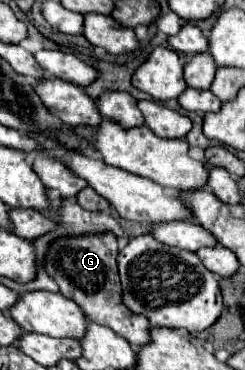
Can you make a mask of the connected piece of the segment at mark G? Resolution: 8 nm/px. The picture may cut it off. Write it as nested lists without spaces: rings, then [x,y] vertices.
[[[112,233],[102,235],[86,235],[86,237],[66,237],[54,241],[48,251],[46,271],[58,283],[60,293],[70,297],[86,311],[86,317],[98,325],[110,327],[114,333],[130,341],[134,347],[142,347],[148,343],[150,337],[150,321],[132,313],[122,303],[122,287],[116,267],[118,257],[118,243]]]

